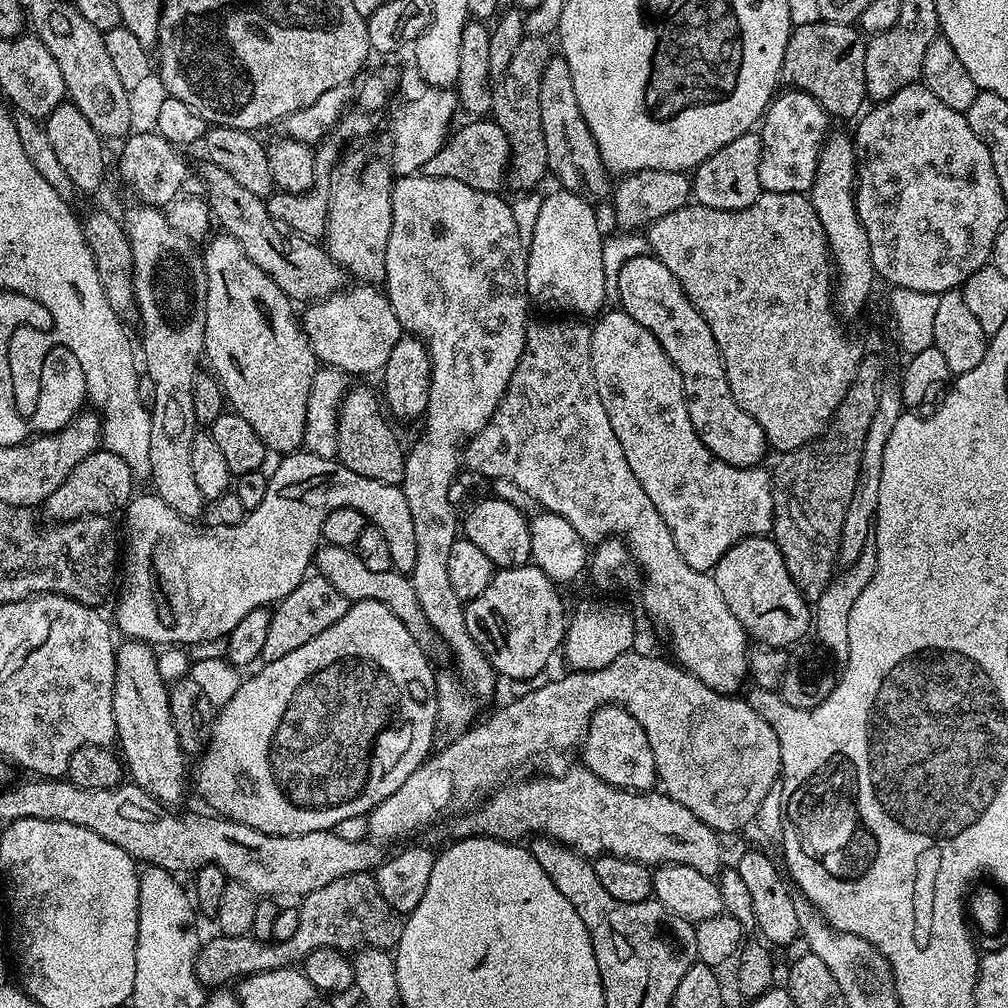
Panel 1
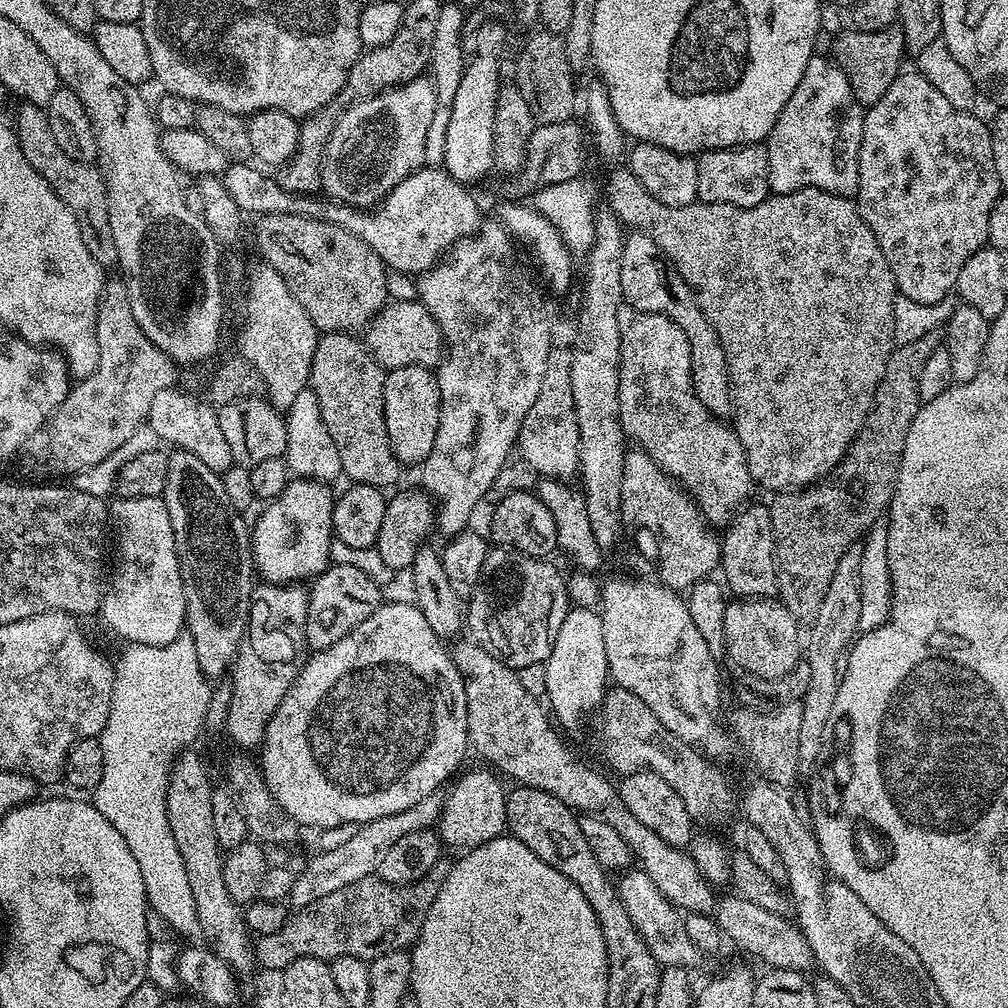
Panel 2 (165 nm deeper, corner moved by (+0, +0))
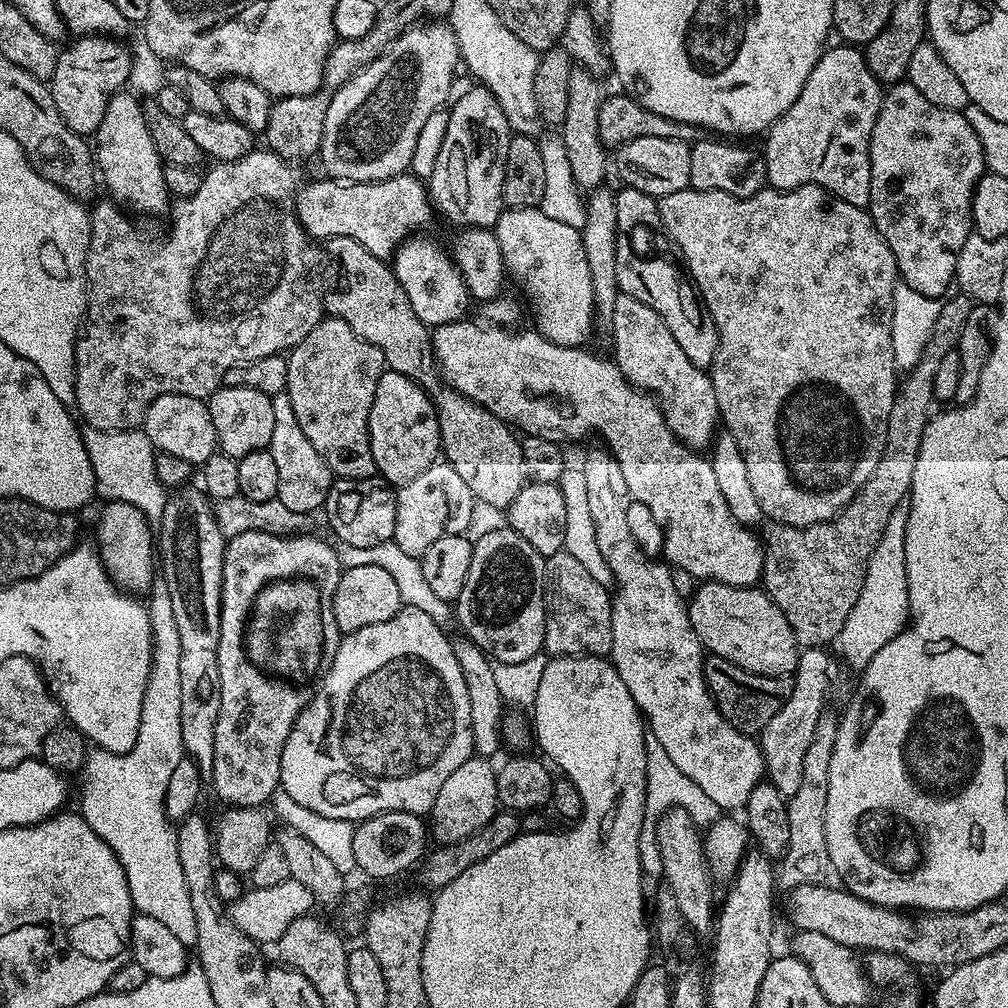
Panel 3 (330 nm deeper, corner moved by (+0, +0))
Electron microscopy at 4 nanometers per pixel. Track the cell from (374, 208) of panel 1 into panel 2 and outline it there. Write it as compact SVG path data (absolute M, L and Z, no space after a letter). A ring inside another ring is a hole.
M427 75L377 92L345 108L322 158L320 182L333 201L369 209L412 172L425 167L426 134L433 121L435 86Z

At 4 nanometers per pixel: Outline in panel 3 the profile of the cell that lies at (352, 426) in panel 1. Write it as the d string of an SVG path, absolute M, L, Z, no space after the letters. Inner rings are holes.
M328 316L294 345L286 359L290 406L294 406L302 434L310 438L310 446L318 450L333 477L361 480L376 476L370 450L370 406L374 406L378 378L386 370L382 350L354 334L345 320Z

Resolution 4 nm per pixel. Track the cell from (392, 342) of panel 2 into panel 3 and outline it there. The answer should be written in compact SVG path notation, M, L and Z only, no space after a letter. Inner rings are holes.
M465 318L455 320L453 324L443 324L431 329L430 335L432 338L434 363L442 377L443 383L447 387L453 388L455 392L460 392L466 398L470 398L476 404L480 404L486 410L490 410L499 420L504 421L505 424L515 426L517 429L525 428L523 431L527 435L537 436L538 438L550 438L554 443L561 446L567 445L567 440L580 440L583 436L590 435L591 432L597 432L598 435L604 436L605 442L608 443L605 444L607 451L611 452L612 457L618 462L618 467L620 467L622 474L626 478L626 486L630 486L630 494L633 501L637 505L641 504L652 515L653 522L660 527L660 532L664 535L665 557L663 556L663 559L673 569L681 568L686 570L687 574L695 577L700 582L717 580L723 584L738 586L739 588L751 588L761 583L764 574L764 544L761 537L759 540L752 533L755 531L751 527L739 524L734 518L734 514L730 514L730 506L726 506L726 498L722 498L722 490L718 490L718 481L714 478L711 459L707 455L701 454L697 449L688 448L685 444L680 443L680 439L673 434L670 426L666 426L666 418L662 414L659 404L656 403L649 393L635 388L611 359L603 360L602 357L595 356L592 352L586 352L587 350L583 347L571 348L570 346L556 345L535 330L512 332L516 330L508 326L485 326L483 323L480 324L475 324L472 318Z

